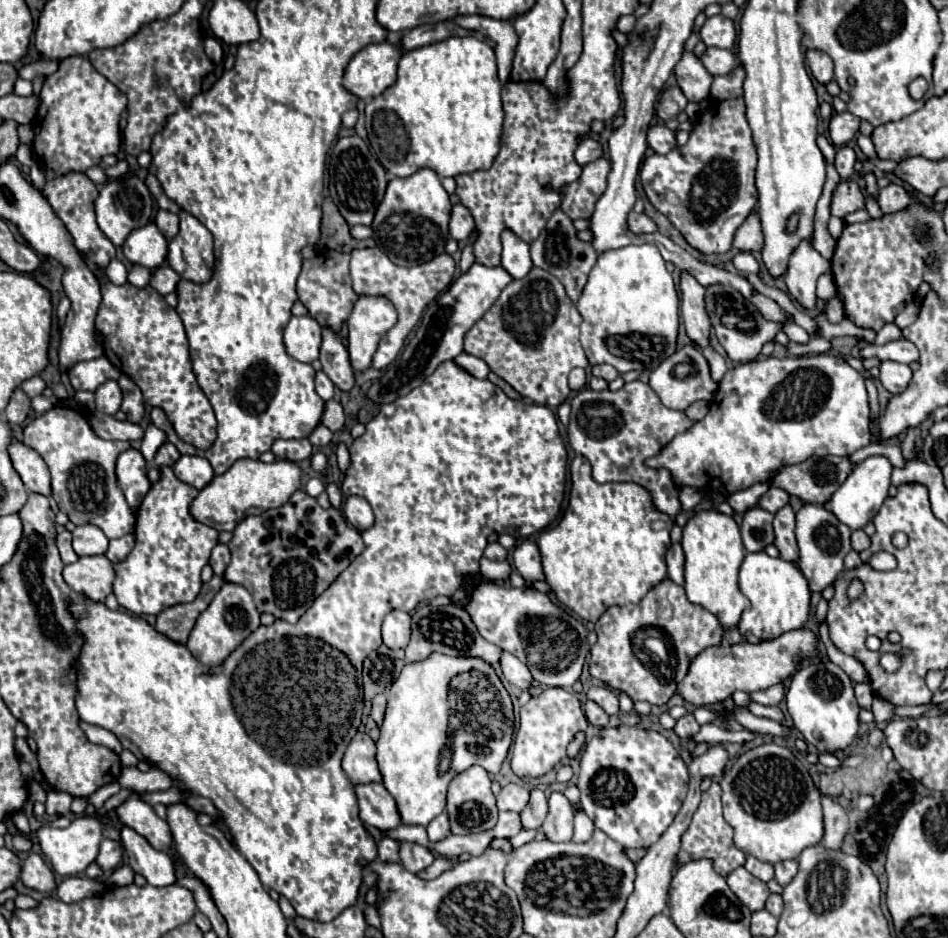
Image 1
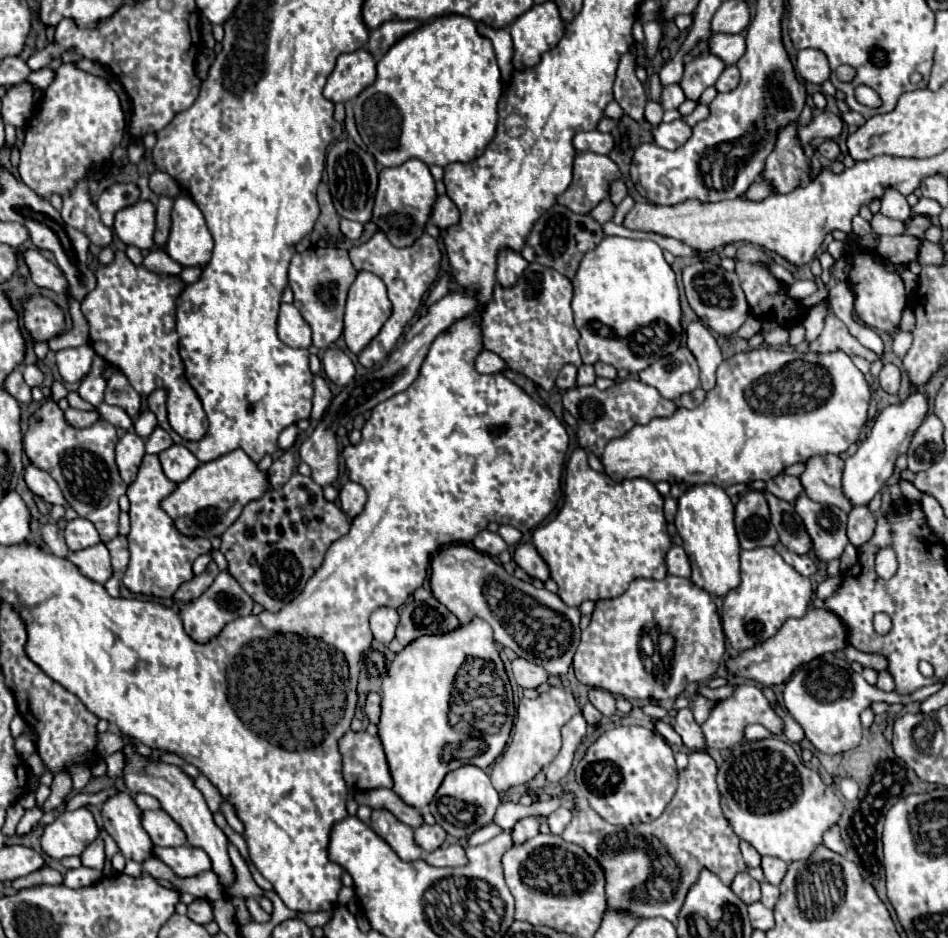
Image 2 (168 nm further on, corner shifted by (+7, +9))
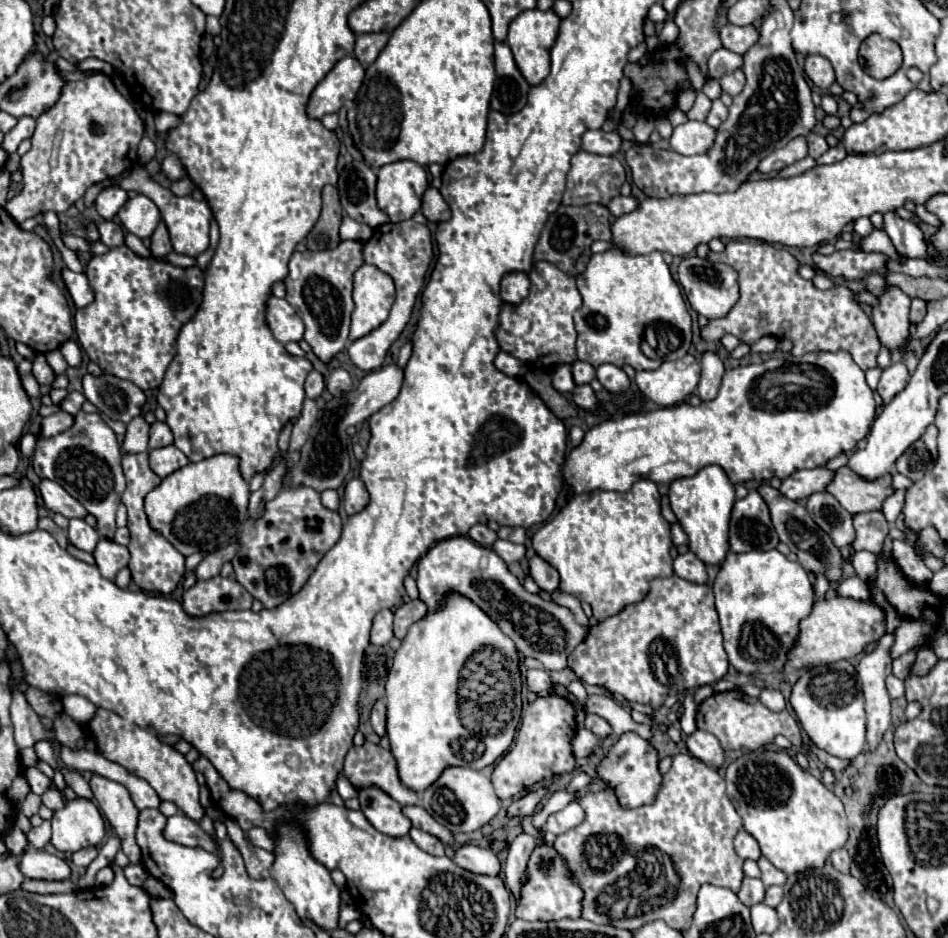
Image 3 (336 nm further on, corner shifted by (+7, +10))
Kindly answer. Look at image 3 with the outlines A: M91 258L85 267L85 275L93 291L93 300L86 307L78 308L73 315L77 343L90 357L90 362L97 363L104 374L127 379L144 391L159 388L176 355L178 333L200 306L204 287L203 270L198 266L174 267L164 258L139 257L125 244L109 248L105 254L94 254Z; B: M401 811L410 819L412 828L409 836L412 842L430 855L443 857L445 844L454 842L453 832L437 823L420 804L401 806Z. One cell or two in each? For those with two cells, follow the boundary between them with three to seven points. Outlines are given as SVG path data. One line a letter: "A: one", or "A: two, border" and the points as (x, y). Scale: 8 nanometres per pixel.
A: one
B: two, border (412, 828), (417, 827), (425, 830), (435, 835), (444, 844)

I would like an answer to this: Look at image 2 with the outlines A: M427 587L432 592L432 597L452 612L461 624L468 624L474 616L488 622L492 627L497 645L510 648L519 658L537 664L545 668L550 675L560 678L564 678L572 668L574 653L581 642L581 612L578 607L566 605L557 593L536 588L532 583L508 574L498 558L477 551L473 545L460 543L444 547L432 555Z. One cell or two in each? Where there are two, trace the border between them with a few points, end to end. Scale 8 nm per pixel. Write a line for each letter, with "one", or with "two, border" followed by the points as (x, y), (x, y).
A: one

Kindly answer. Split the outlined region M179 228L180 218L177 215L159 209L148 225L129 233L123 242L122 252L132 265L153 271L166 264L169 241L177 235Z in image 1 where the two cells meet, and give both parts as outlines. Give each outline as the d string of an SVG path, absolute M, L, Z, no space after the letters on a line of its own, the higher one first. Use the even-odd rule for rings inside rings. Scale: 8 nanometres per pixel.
M159 209L158 212L154 213L153 221L160 233L163 233L163 236L169 241L179 232L180 218L170 211Z
M150 221L145 227L134 229L123 242L122 252L132 265L141 265L149 270L166 264L169 240L160 233L156 223Z

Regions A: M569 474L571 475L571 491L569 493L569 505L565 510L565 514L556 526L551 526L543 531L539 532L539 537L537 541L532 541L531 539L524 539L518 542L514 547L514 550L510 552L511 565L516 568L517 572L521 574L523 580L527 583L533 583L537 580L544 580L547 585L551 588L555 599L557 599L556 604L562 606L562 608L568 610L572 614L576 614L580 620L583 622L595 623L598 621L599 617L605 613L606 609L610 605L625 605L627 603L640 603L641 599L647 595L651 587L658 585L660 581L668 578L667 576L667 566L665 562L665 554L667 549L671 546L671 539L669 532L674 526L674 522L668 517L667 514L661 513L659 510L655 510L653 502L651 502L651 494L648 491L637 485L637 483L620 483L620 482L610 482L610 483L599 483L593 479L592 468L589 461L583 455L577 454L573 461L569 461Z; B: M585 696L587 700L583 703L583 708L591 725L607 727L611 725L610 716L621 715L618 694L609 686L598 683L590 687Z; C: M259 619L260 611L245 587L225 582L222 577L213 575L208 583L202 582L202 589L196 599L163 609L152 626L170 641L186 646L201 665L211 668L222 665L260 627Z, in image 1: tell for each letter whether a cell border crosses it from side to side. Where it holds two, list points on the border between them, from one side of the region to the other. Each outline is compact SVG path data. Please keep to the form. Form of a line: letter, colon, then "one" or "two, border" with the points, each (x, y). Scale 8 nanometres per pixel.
A: two, border (536, 541), (540, 560), (544, 579)
B: two, border (587, 699), (594, 700), (610, 715)
C: two, border (226, 582), (198, 615), (194, 627), (188, 634), (186, 645)

